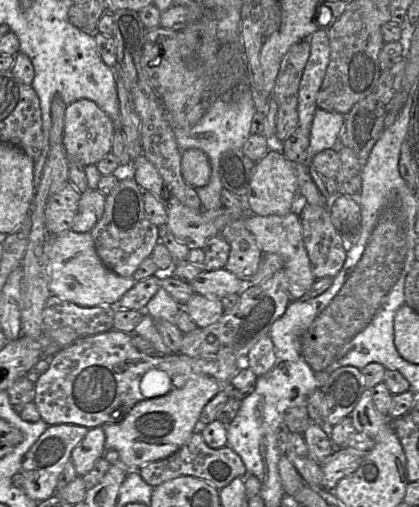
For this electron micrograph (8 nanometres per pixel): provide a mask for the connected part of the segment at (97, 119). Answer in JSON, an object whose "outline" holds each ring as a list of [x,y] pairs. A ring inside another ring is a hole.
{"outline":[[[80,99],[67,106],[62,143],[69,162],[80,162],[84,166],[96,165],[111,151],[113,134],[113,121],[95,102]]]}

